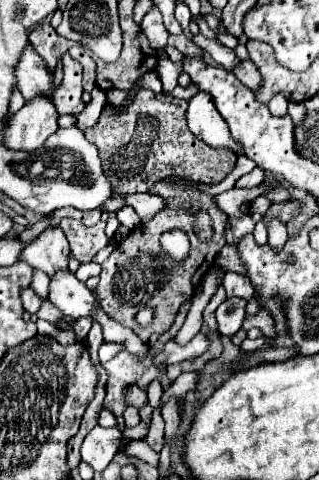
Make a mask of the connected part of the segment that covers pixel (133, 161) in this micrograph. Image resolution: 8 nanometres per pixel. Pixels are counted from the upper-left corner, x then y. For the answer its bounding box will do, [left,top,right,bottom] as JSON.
[85,89,237,197]

